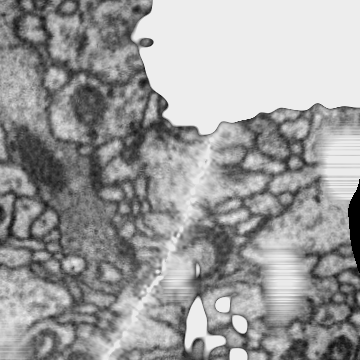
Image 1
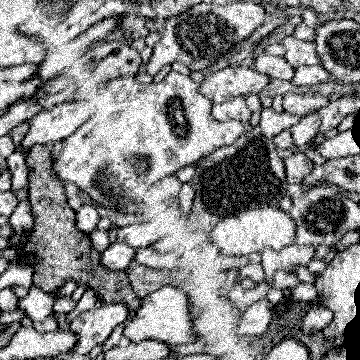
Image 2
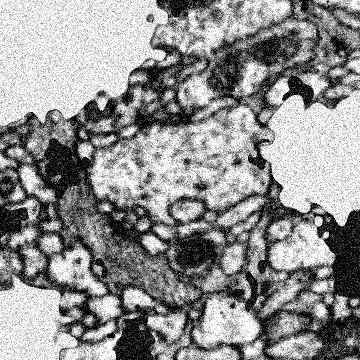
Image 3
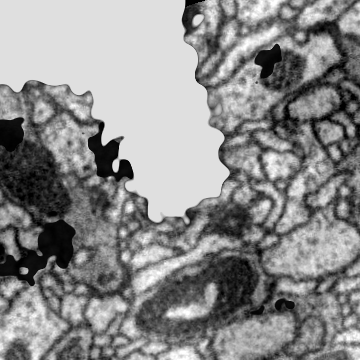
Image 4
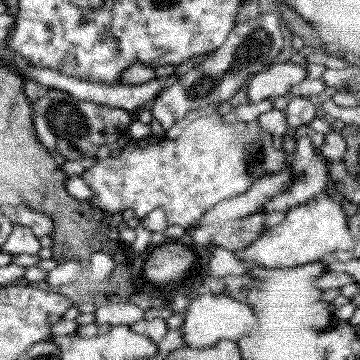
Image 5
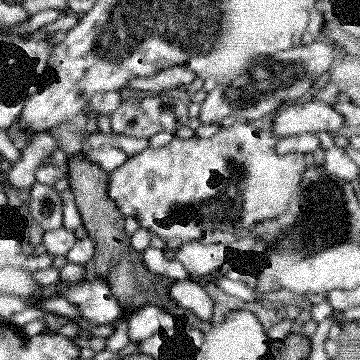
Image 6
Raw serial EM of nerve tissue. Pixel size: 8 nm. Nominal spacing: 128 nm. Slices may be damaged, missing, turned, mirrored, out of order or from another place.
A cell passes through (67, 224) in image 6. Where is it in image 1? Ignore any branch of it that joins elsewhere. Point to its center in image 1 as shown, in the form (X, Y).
(42, 227)

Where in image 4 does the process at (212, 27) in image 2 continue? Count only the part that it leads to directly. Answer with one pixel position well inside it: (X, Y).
(283, 68)

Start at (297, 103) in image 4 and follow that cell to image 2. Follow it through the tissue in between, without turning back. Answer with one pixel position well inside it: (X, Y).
(236, 81)

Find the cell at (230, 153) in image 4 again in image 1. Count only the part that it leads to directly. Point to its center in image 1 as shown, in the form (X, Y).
(266, 140)

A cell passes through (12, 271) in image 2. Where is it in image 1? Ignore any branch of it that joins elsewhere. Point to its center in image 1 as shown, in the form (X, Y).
(73, 265)

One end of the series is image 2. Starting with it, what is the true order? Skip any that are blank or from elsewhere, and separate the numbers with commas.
2, 6, 3, 5, 1, 4

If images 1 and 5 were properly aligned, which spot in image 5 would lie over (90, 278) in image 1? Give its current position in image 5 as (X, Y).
(87, 280)

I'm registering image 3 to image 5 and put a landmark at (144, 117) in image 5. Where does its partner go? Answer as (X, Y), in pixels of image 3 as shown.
(168, 97)

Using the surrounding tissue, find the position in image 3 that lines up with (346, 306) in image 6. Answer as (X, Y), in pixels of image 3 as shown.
(326, 284)

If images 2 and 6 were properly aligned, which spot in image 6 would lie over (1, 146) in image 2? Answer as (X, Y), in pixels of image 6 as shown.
(51, 173)

